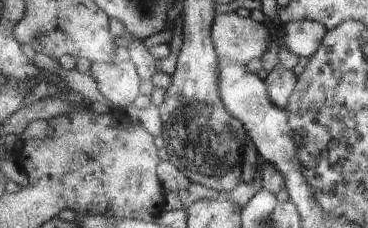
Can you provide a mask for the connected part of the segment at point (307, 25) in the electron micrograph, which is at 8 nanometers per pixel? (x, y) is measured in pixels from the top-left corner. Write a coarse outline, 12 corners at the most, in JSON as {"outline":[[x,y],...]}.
{"outline":[[316,20],[282,26],[285,48],[310,57],[322,47],[329,29]]}

